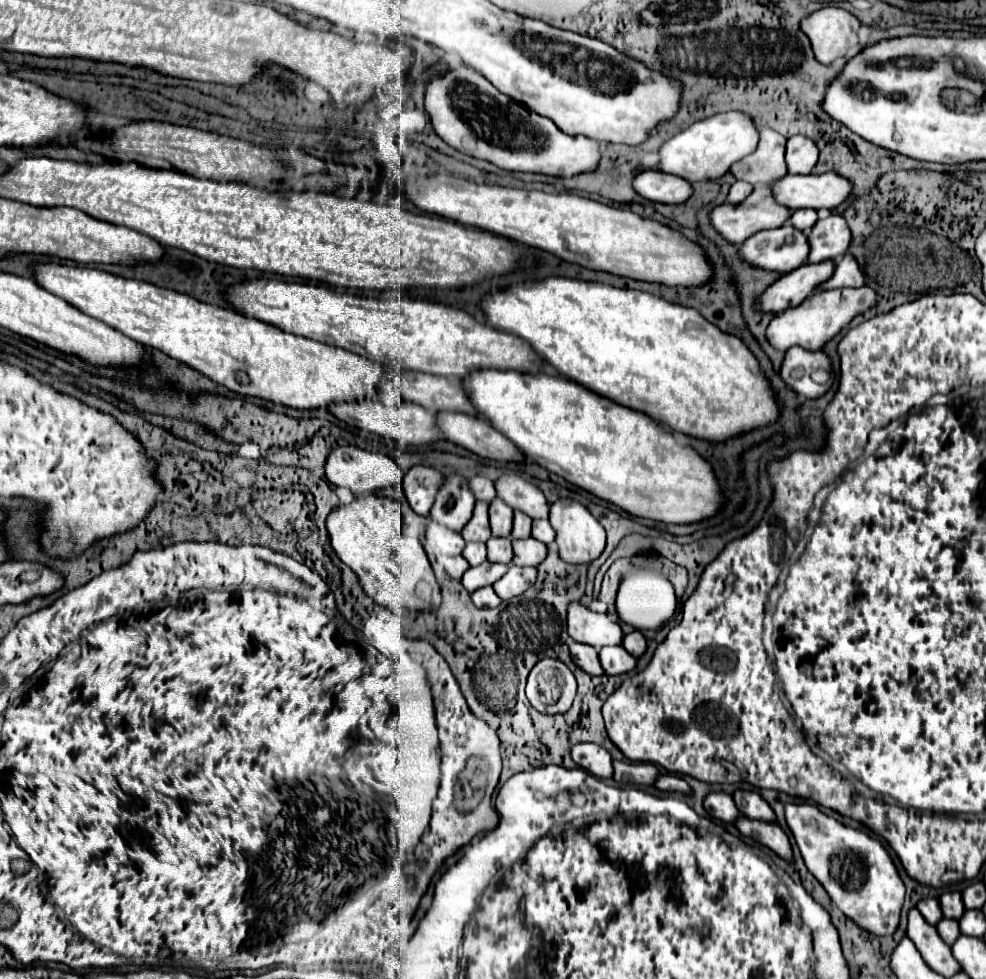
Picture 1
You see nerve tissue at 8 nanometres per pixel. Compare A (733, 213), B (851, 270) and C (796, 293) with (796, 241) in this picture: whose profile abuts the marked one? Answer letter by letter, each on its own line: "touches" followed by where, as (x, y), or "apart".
A: touches (759, 231)
B: apart
C: touches (794, 269)

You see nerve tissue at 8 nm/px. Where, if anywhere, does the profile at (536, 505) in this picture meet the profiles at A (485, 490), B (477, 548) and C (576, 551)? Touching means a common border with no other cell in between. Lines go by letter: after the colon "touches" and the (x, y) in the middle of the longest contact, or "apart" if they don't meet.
A: touches (495, 489)
B: apart
C: touches (549, 510)

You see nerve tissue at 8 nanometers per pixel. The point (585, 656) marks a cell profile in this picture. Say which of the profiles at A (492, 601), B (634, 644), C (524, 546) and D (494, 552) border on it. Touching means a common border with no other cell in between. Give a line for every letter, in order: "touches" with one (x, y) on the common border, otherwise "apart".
A: apart
B: apart
C: apart
D: apart

